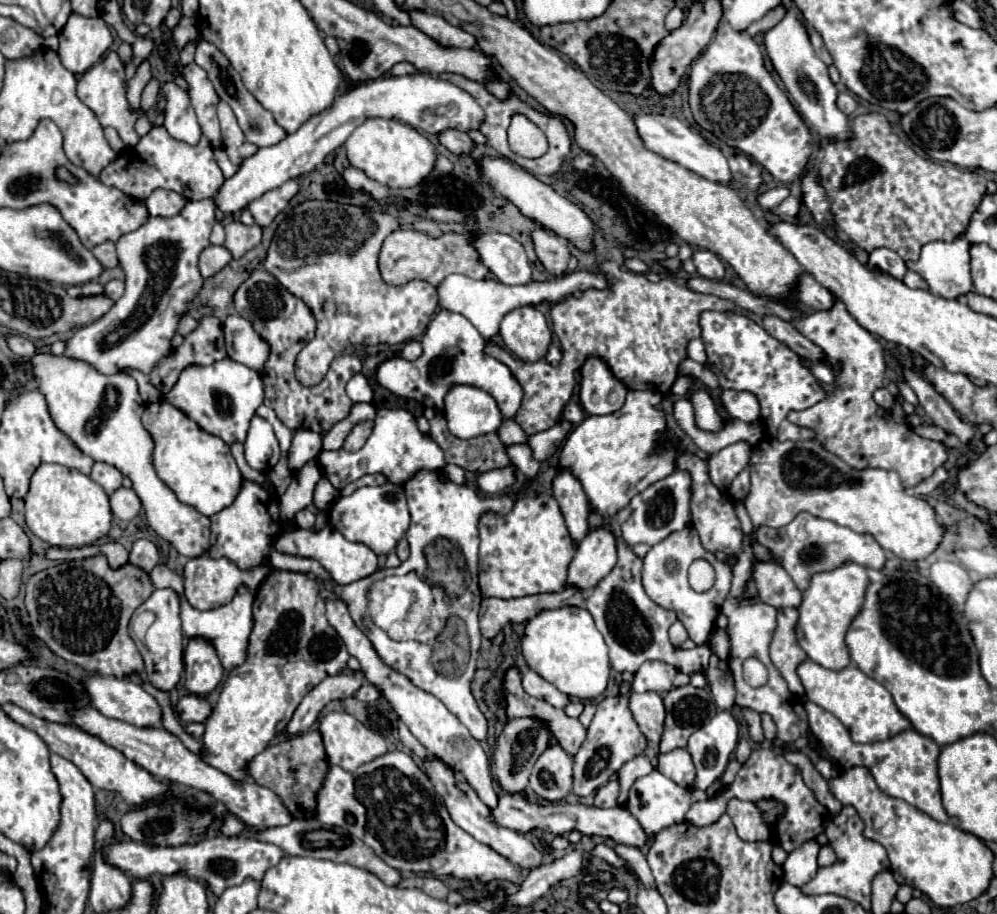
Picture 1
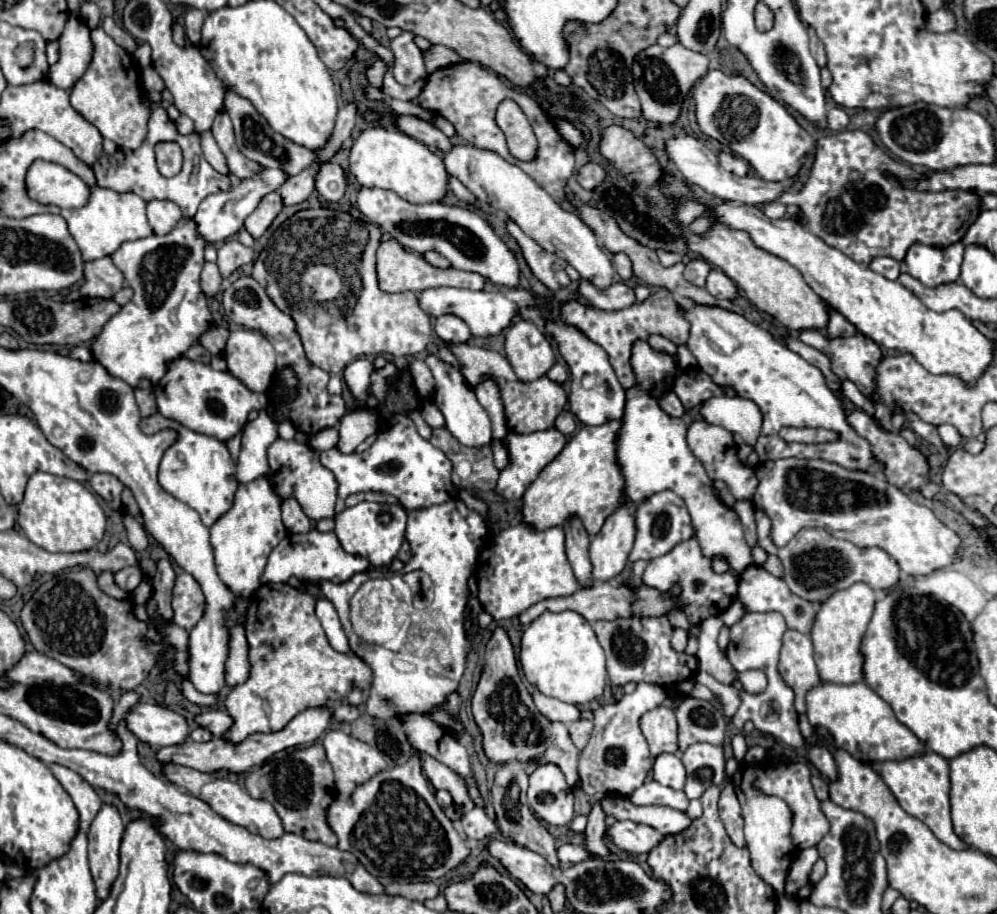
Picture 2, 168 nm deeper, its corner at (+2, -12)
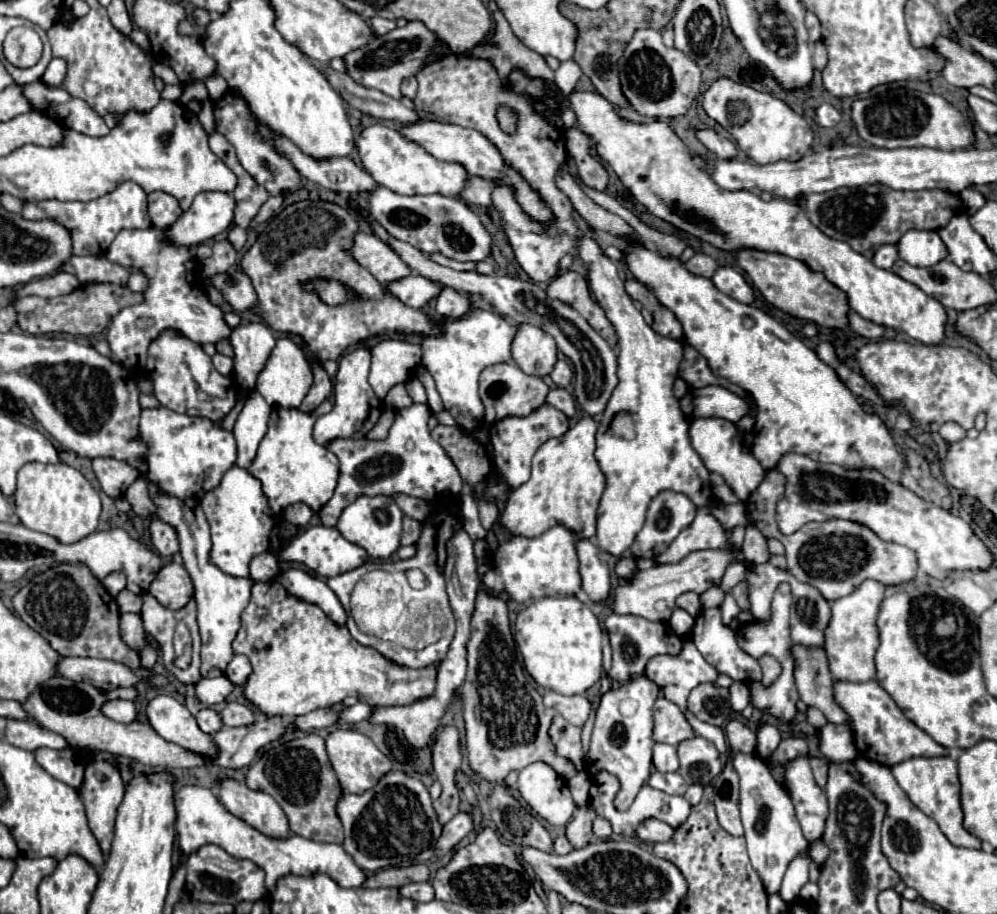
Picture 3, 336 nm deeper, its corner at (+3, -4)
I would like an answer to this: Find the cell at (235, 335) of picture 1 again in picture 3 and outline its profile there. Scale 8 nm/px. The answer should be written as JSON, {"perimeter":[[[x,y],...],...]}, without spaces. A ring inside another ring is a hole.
{"perimeter":[[[258,322],[236,326],[230,344],[234,348],[234,378],[242,388],[252,390],[260,370],[276,346],[276,340],[270,328]]]}

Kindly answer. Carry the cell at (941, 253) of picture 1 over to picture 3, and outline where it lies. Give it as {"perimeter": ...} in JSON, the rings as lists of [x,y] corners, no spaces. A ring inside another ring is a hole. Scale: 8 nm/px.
{"perimeter":[[[910,230],[898,240],[898,254],[912,266],[932,266],[946,256],[946,246],[938,232]]]}

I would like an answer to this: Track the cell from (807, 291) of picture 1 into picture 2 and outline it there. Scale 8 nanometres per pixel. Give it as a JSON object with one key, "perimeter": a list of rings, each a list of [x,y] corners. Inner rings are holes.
{"perimeter":[[[829,308],[827,334],[829,334],[831,338],[835,338],[835,336],[851,336],[851,334],[855,334],[855,332],[857,332],[857,328],[855,328],[849,320],[845,320],[837,310]]]}

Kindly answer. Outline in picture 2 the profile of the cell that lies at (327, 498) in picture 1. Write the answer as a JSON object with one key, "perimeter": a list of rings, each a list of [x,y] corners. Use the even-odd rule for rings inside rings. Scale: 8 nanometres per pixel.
{"perimeter":[[[277,438],[271,444],[267,456],[269,456],[269,466],[271,466],[271,472],[267,474],[267,478],[269,478],[273,490],[279,498],[287,498],[287,496],[297,498],[303,512],[311,520],[321,520],[321,518],[333,518],[335,516],[337,482],[335,482],[335,476],[325,466],[321,466],[319,452],[315,448],[311,448],[309,444],[299,444],[295,440]]]}

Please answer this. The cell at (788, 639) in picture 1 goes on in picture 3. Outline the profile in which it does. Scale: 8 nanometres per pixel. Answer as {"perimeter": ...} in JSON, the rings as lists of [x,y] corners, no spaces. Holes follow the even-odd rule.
{"perimeter":[[[794,646],[796,658],[796,686],[800,698],[818,708],[828,722],[832,724],[848,724],[846,712],[834,702],[834,678],[828,668],[828,658],[822,648],[808,650],[802,646]]]}

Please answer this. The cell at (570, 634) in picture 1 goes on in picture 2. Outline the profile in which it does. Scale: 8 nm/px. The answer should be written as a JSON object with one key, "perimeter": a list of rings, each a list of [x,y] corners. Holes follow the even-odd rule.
{"perimeter":[[[545,612],[533,620],[521,638],[520,666],[525,678],[545,696],[569,704],[587,704],[603,696],[607,684],[605,652],[593,628],[577,612]]]}

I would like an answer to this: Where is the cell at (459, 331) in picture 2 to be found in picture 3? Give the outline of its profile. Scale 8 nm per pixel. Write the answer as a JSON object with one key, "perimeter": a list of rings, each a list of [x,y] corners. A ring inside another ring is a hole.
{"perimeter":[[[444,286],[438,294],[436,312],[444,318],[462,318],[470,310],[470,296]]]}

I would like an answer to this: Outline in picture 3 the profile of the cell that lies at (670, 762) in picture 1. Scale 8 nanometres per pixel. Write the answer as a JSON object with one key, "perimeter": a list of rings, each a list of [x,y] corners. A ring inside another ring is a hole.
{"perimeter":[[[654,744],[652,762],[654,762],[654,768],[658,772],[676,772],[678,770],[676,746],[670,746],[670,744]]]}

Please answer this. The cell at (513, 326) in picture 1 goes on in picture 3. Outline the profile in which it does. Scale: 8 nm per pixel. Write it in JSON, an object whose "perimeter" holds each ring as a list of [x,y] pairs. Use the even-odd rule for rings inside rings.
{"perimeter":[[[522,324],[514,342],[512,342],[512,358],[532,376],[548,376],[556,364],[556,342],[550,334],[532,324]]]}

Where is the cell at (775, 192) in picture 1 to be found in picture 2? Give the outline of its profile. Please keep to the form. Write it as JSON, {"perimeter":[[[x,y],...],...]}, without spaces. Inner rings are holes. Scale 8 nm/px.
{"perimeter":[[[863,130],[825,134],[817,142],[813,174],[805,188],[797,196],[783,194],[778,201],[797,204],[807,218],[811,234],[859,264],[869,264],[877,256],[891,256],[903,262],[907,248],[913,244],[947,248],[963,240],[967,228],[981,212],[981,198],[975,192],[907,192],[883,172],[891,172],[891,176],[919,176],[911,166],[887,156]]]}

